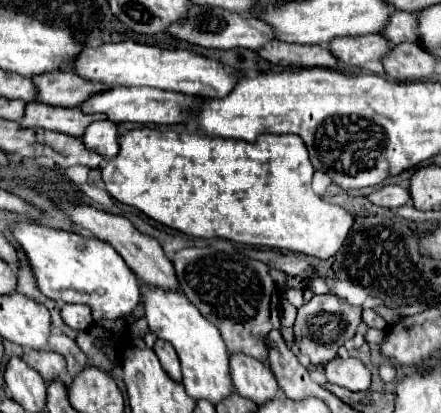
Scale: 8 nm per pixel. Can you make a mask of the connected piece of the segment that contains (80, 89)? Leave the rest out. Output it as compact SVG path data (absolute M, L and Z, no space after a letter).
M52 72L50 76L34 76L38 84L38 102L52 106L80 106L94 94L110 90L110 86L86 80L76 72Z

